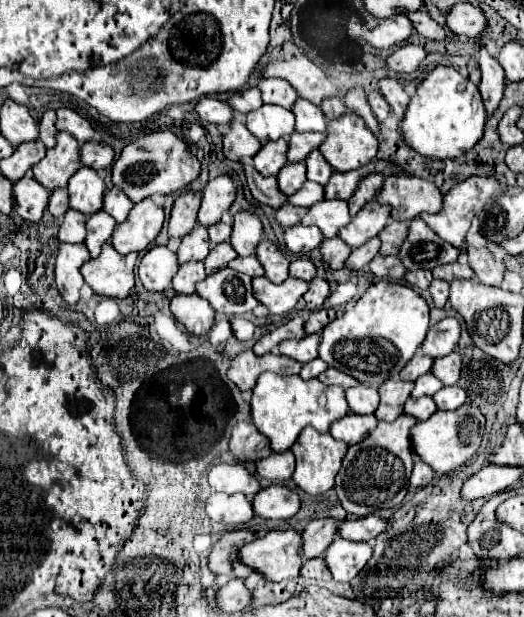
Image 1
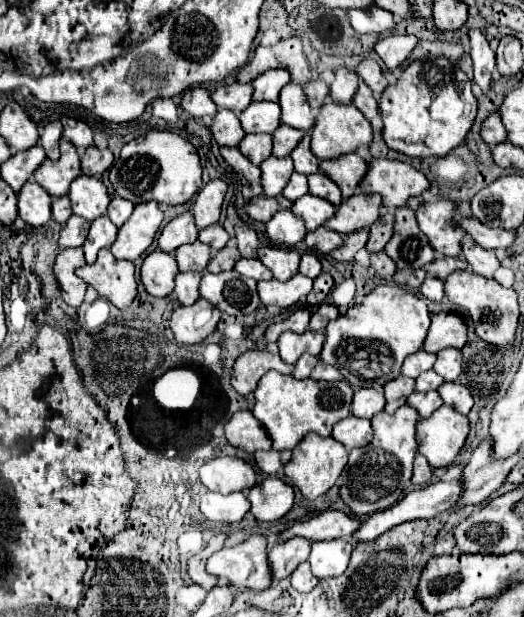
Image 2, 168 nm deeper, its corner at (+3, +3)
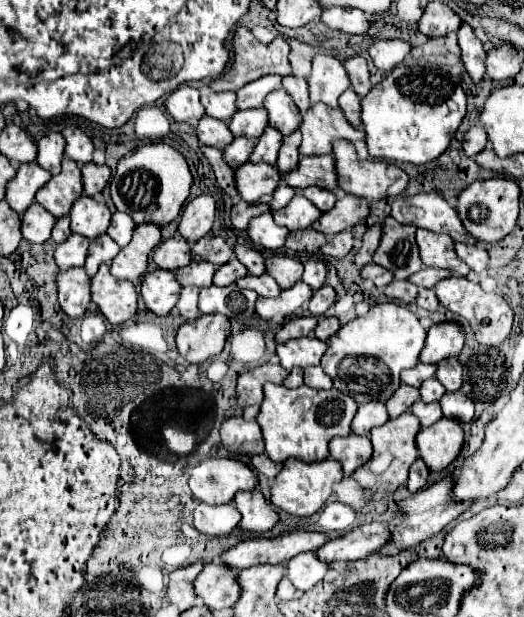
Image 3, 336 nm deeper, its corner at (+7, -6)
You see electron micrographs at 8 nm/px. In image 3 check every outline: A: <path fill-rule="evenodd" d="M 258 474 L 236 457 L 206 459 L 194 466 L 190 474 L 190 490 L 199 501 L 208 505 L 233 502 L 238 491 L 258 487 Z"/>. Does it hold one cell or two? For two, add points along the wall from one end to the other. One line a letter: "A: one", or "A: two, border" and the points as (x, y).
A: one

